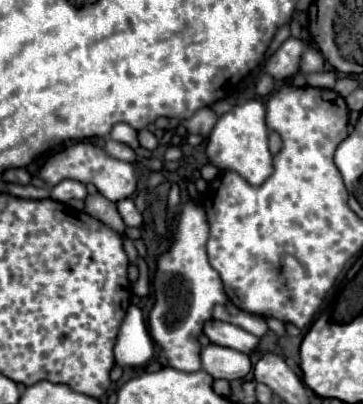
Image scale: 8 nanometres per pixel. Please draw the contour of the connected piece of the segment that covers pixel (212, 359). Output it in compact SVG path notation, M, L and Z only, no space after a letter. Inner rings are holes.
M210 344L202 348L200 356L202 356L202 368L214 378L244 380L252 370L250 356L218 344Z

